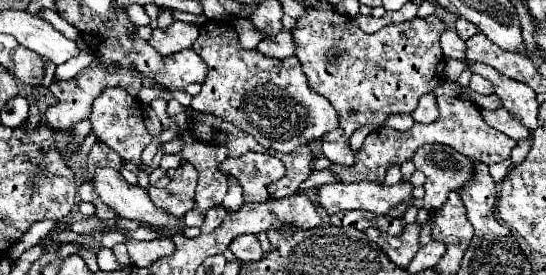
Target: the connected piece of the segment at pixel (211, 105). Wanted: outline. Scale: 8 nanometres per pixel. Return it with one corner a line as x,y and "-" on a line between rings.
206,21
200,25
200,35
192,49
210,67
202,91
192,99
192,109
198,113
214,113
216,117
234,123
238,129
250,133
264,149
290,153
296,145
306,145
320,139
324,133
338,127
334,107
312,93
300,61
292,55
286,59
272,59
258,49
246,51
230,21

